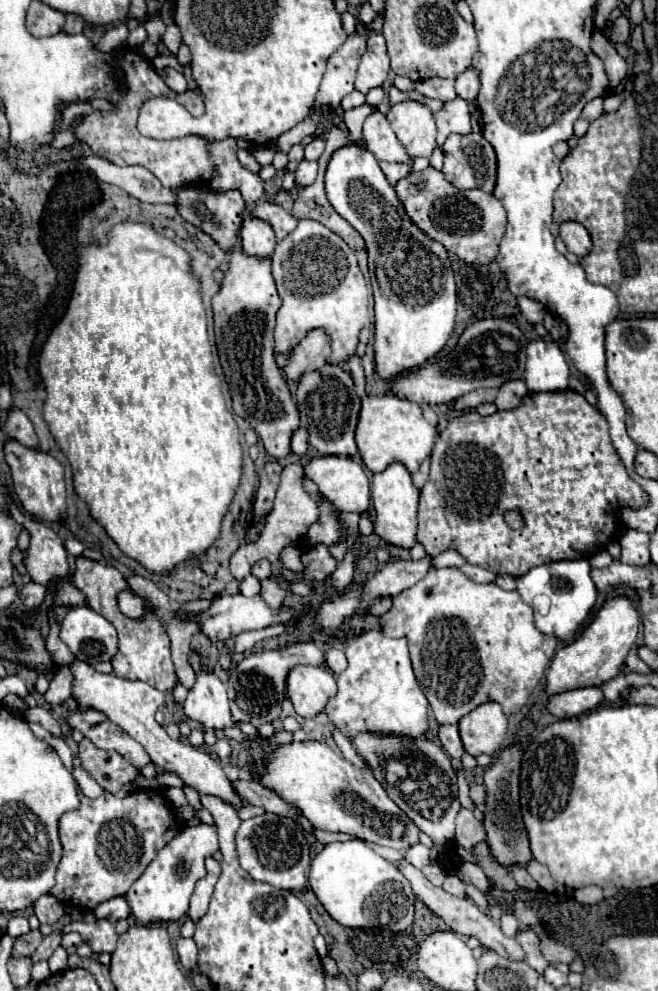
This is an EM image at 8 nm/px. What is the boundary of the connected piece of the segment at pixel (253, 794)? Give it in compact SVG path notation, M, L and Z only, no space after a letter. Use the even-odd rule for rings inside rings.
M236 781L234 789L246 803L262 807L262 809L266 809L270 813L276 813L276 815L284 815L284 817L296 819L296 823L300 823L308 833L314 831L312 823L304 815L298 815L294 807L290 807L286 801L282 801L276 793L264 789L260 783L256 783L256 781Z

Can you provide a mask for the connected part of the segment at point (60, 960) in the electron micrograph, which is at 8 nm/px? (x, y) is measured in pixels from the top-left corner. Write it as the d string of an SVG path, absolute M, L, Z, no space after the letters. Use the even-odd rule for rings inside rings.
M62 947L60 949L56 949L56 953L50 957L50 961L48 961L48 965L50 965L50 971L52 973L58 973L58 971L64 971L66 969L66 959L68 959L68 953L64 951L64 957L60 957L60 951L64 951Z

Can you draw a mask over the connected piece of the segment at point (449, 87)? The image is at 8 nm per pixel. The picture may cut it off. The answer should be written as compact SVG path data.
M440 77L422 79L422 81L416 81L414 91L424 95L424 97L440 99L440 101L456 99L456 91L454 91L454 81L452 79L440 79Z

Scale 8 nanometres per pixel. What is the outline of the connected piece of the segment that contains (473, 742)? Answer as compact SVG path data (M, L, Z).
M484 703L460 719L460 739L472 757L500 751L508 731L508 719L498 703Z

